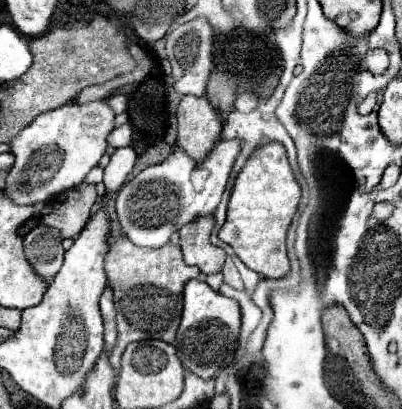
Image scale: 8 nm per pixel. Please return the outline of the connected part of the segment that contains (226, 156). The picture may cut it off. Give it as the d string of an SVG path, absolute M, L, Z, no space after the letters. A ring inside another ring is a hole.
M169 112L165 140L171 144L171 154L167 156L167 160L141 170L133 180L123 184L115 200L123 236L129 238L135 246L161 248L181 226L185 226L185 222L193 222L193 218L199 218L201 214L211 214L221 200L231 166L241 148L239 140L221 140L217 142L217 146L213 146L205 162L193 162L193 158L185 156L183 150L179 150L177 142L173 142L177 140L173 112Z

